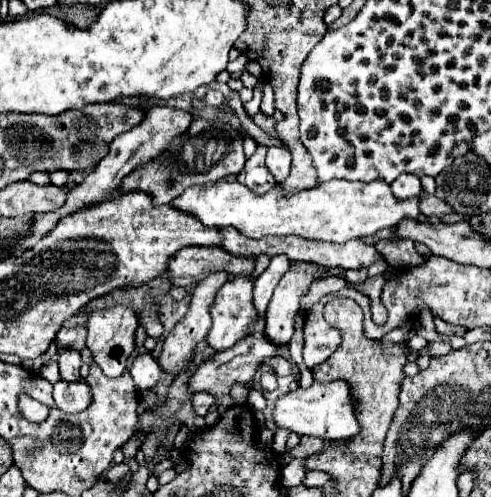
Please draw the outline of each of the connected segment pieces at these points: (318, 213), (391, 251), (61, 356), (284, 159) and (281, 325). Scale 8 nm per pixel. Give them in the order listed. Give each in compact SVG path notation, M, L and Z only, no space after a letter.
M382 178L372 182L350 182L350 180L330 180L324 184L316 184L310 190L302 190L290 198L280 196L280 188L266 192L264 196L254 194L240 182L220 182L206 190L198 190L198 186L190 186L172 200L174 206L196 214L200 222L206 226L234 226L242 234L250 238L262 238L268 234L296 234L310 240L322 242L346 242L350 238L364 238L376 234L378 230L398 226L400 220L412 218L416 220L420 212L420 196L398 200L390 184Z
M376 240L374 246L386 258L386 262L394 266L418 266L426 260L424 256L414 252L412 240Z
M58 348L56 360L60 364L60 378L68 382L76 382L80 376L80 364L82 364L80 352L74 348Z
M270 146L266 154L266 166L276 182L282 182L290 174L290 152L284 146Z
M292 262L290 270L282 276L280 284L276 286L276 290L272 294L272 300L268 304L268 310L266 310L266 328L264 328L264 334L272 342L278 342L278 344L288 344L290 342L290 338L294 334L294 316L300 310L302 298L308 294L310 286L314 282L322 280L322 274L324 272L330 272L330 270L338 270L342 274L342 278L346 282L350 282L350 284L356 284L356 282L364 282L366 280L366 270L344 270L344 268L326 268L326 266L312 264L312 262Z

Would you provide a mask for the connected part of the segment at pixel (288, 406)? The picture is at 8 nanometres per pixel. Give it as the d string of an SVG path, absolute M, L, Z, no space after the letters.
M332 380L326 384L314 382L310 388L298 388L294 392L280 396L274 406L272 420L280 428L288 428L290 432L316 436L322 440L352 438L354 434L360 434L356 400L352 398L352 388L346 380Z

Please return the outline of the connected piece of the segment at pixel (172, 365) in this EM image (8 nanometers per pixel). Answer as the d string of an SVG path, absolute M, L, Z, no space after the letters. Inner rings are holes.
M214 272L214 274L210 274L208 278L204 278L204 280L196 286L196 290L194 290L194 294L192 294L190 308L188 308L186 316L184 316L184 318L182 318L182 322L178 322L178 324L170 330L170 334L164 338L162 352L160 352L158 360L156 360L164 374L168 374L168 376L176 378L182 370L188 370L188 368L190 368L192 358L194 358L194 350L196 350L198 342L202 342L202 340L208 336L210 328L212 328L210 306L214 304L214 298L216 298L218 288L220 288L226 280L228 280L228 274L226 274L226 272Z

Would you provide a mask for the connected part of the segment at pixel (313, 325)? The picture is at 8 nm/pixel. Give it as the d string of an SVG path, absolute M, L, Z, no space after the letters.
M330 294L316 302L306 312L304 322L304 364L312 370L326 362L340 344L340 334L336 328L330 328L322 318L322 308L330 300Z

